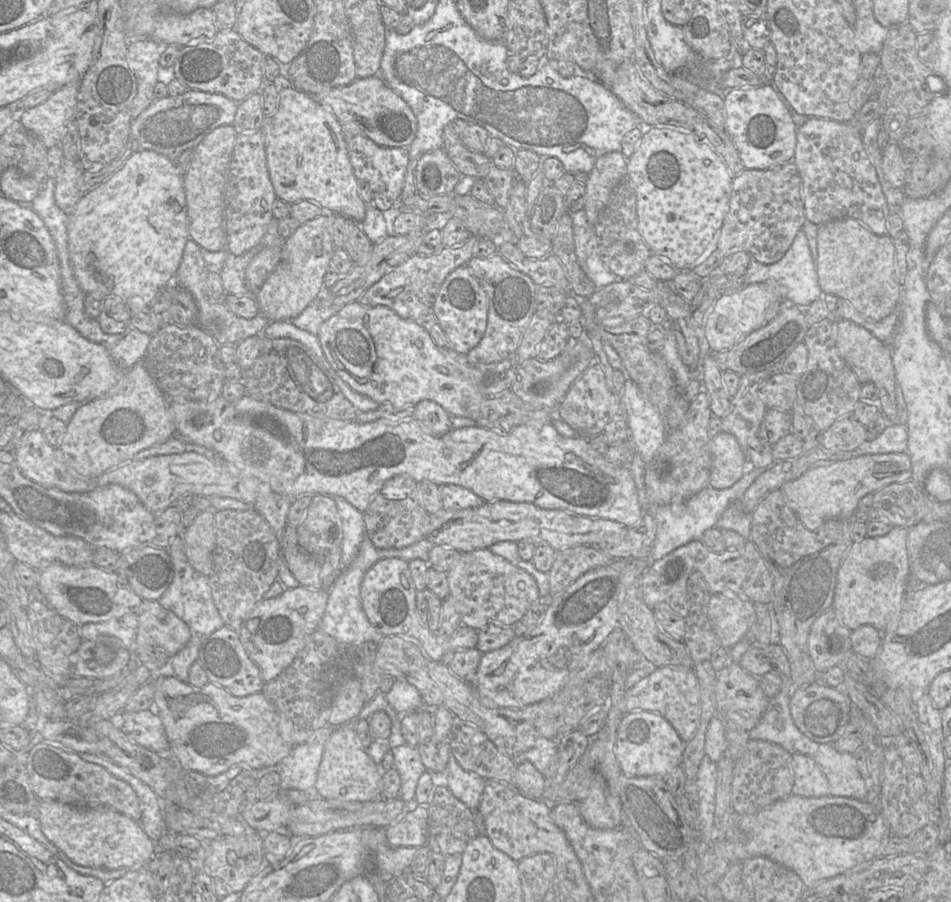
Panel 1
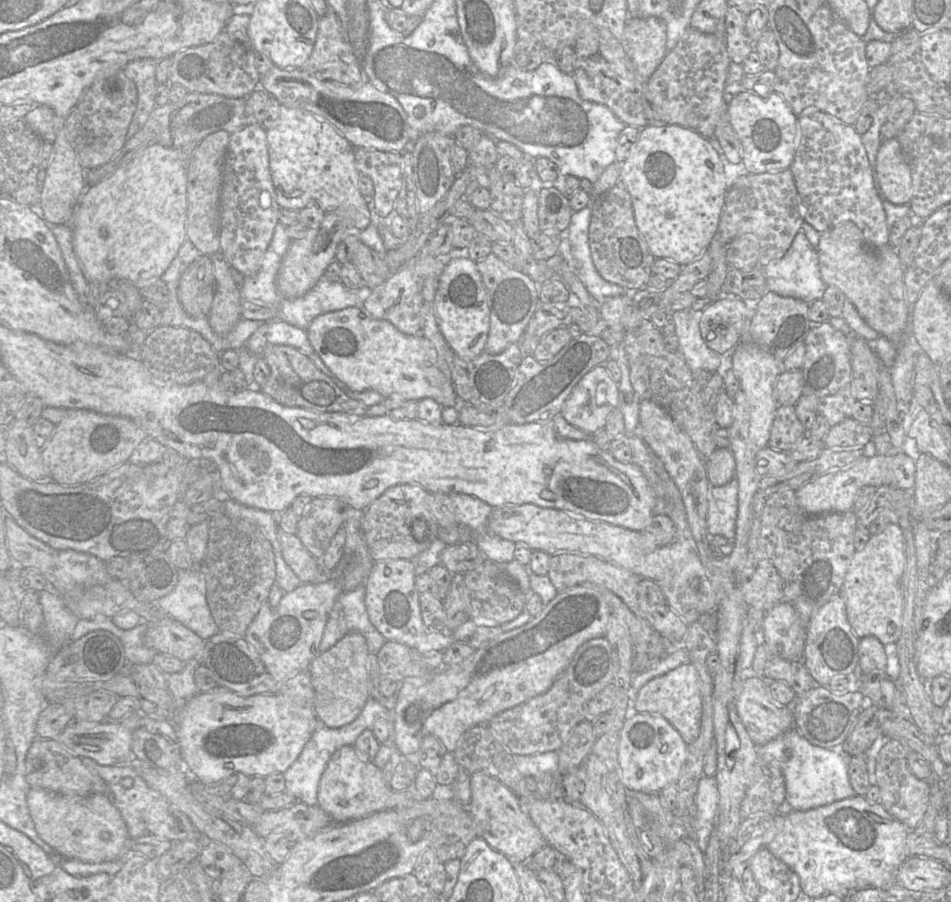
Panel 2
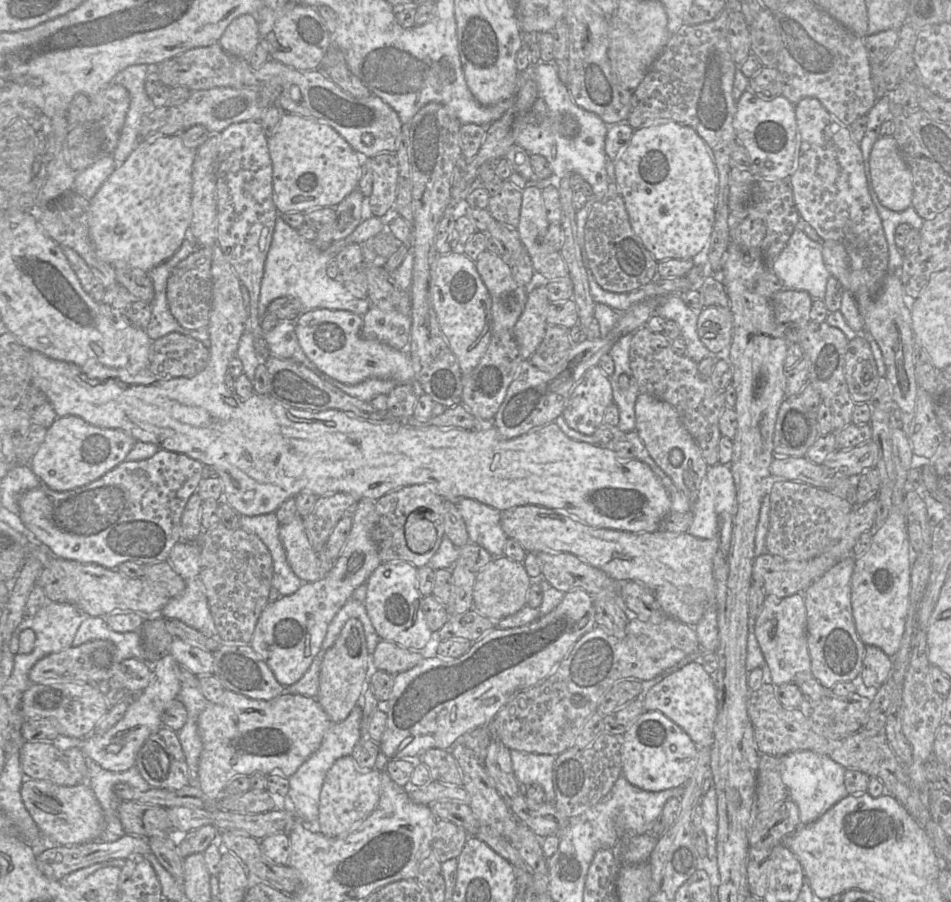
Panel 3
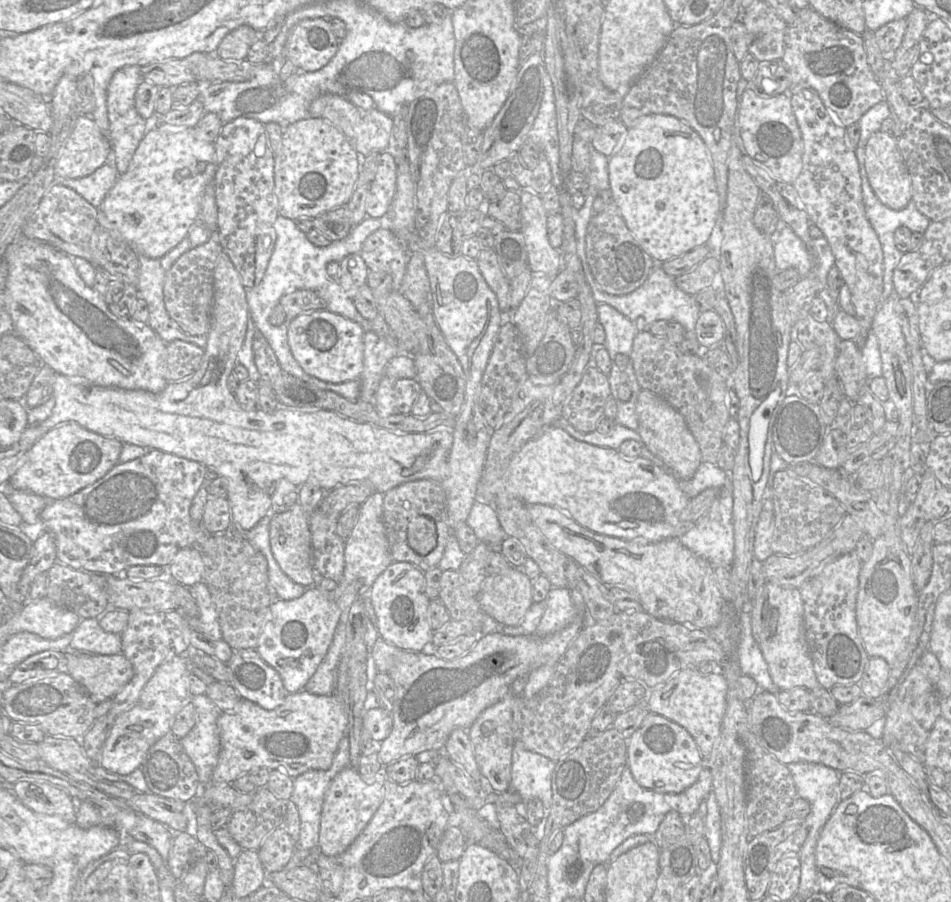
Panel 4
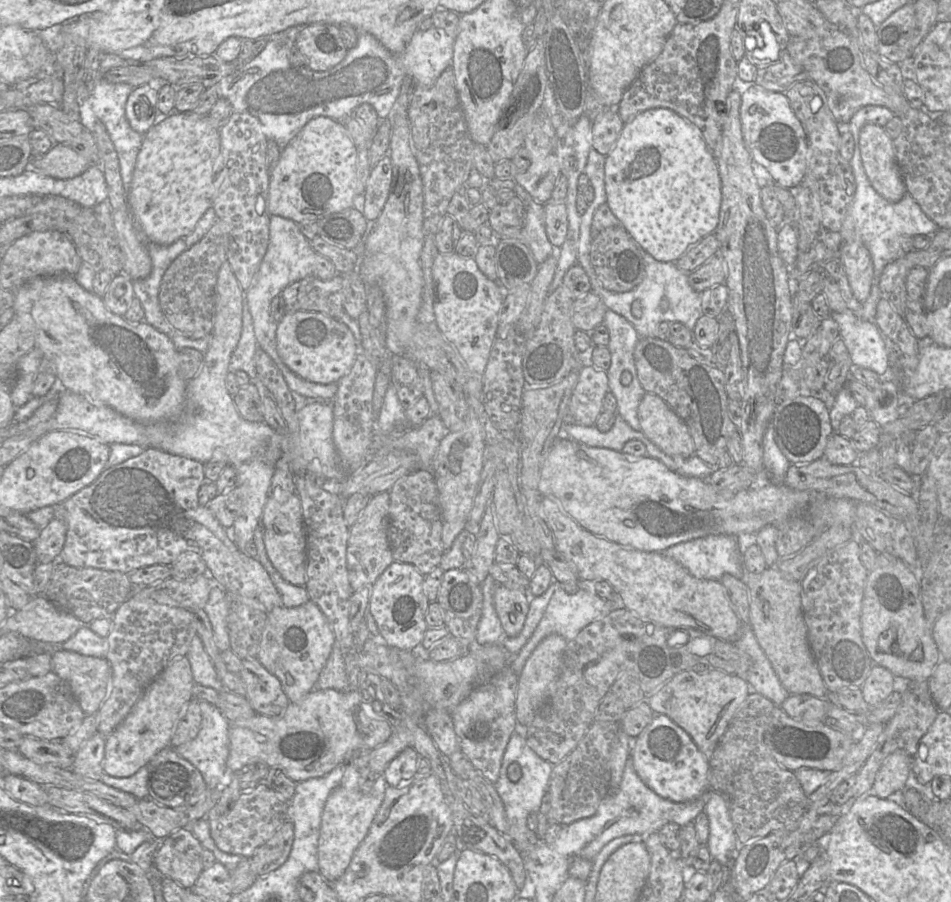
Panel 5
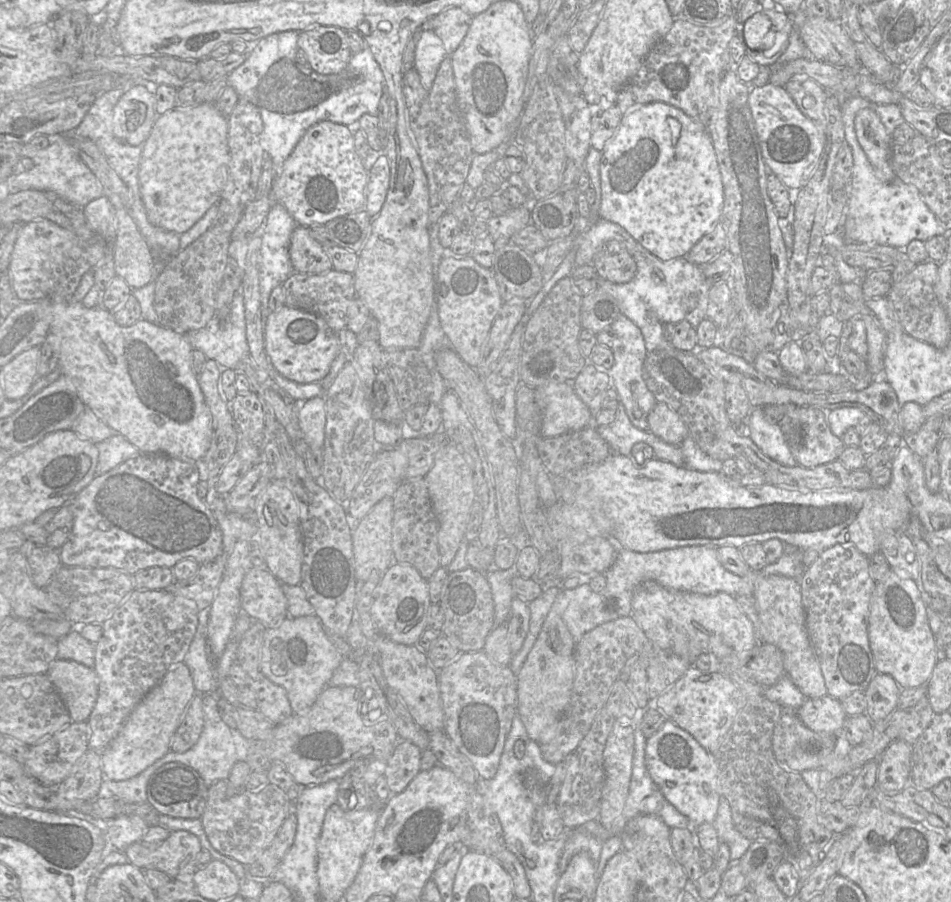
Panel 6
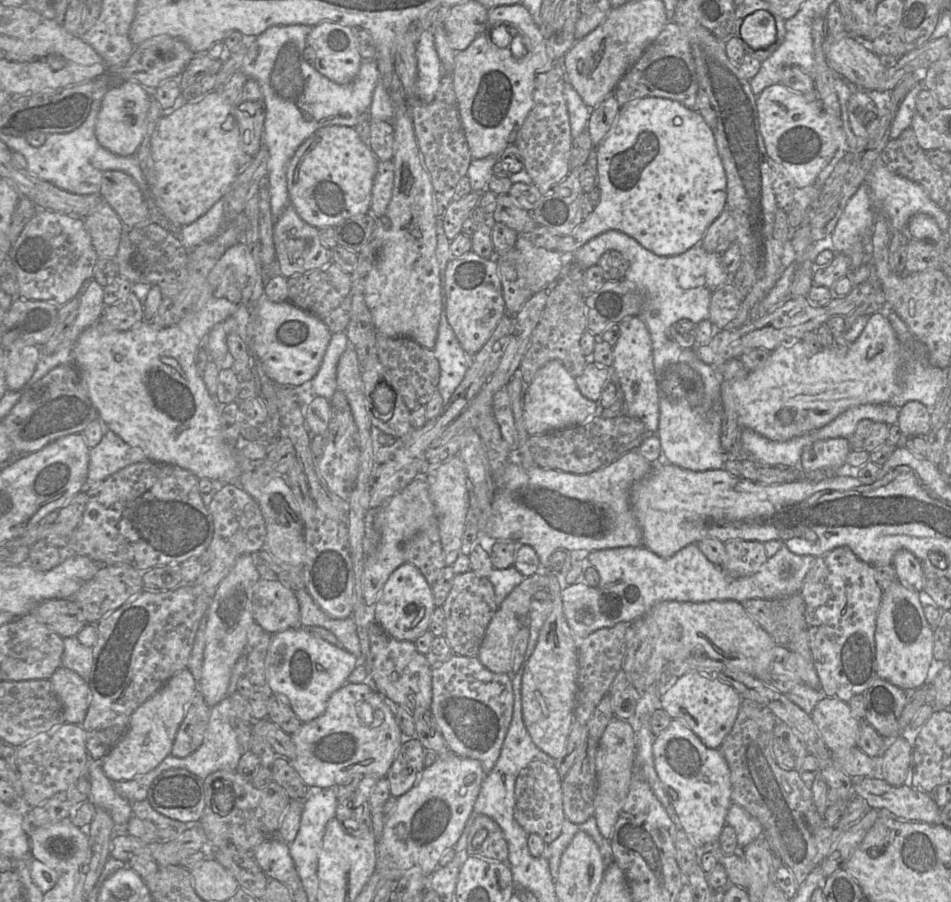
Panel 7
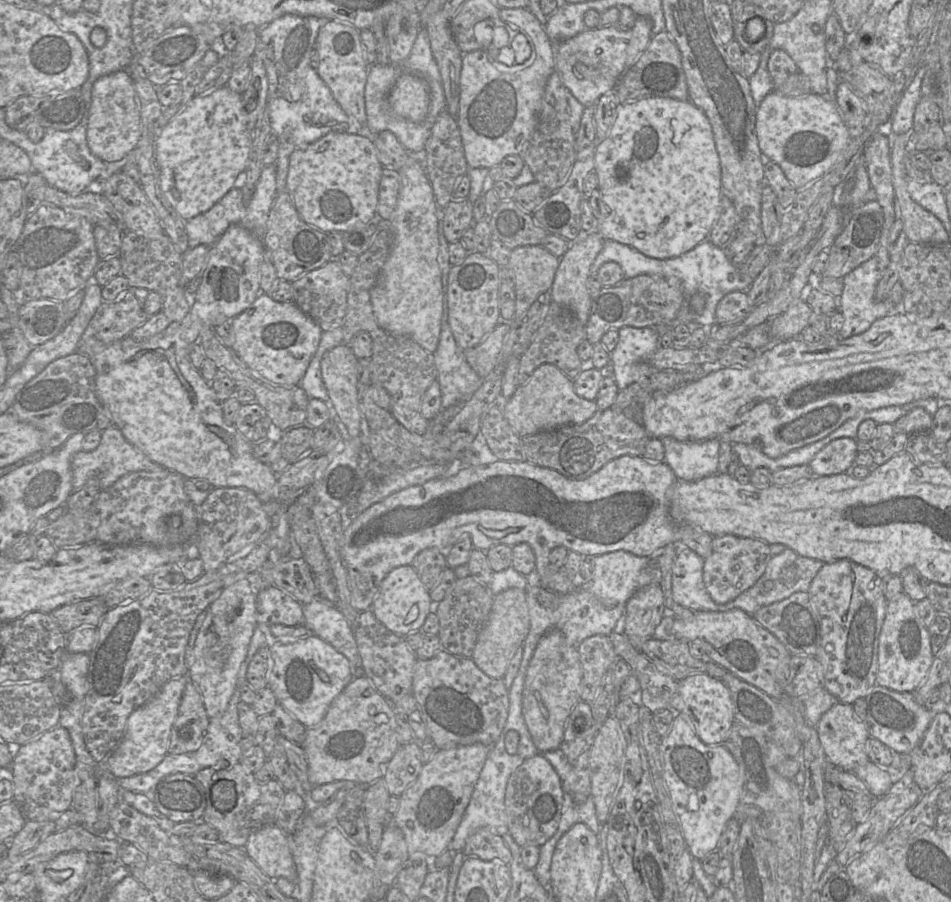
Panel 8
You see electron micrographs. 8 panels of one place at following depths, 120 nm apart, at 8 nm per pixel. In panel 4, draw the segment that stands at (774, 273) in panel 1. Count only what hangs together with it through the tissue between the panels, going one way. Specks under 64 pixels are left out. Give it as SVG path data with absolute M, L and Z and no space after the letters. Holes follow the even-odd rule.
M786 225L770 236L774 244L774 259L778 272L796 269L801 278L812 276L819 283L819 291L827 287L829 270L835 259L827 239L822 236L807 245Z

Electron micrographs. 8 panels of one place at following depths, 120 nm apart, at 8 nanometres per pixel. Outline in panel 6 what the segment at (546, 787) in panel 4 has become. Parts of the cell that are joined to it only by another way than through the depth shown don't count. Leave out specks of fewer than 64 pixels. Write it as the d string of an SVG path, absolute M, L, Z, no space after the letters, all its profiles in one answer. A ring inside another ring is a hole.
M516 712L495 776L490 781L481 779L477 789L482 792L486 804L500 820L506 848L516 855L522 865L526 865L527 860L531 860L521 852L527 852L527 838L531 838L531 827L535 815L535 806L523 785L523 773L527 770L538 771L541 783L548 785L550 778L555 773L555 765L543 758L540 745L528 736L519 714ZM517 740L522 740L525 744L522 758L517 758L514 754L514 744Z

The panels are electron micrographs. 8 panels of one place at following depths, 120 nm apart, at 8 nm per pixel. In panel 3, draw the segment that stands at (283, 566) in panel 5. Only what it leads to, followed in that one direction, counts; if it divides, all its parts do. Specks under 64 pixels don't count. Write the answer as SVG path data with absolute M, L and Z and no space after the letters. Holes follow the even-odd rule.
M297 514L290 523L281 525L279 537L291 569L303 583L321 579L318 554L308 540L303 517Z

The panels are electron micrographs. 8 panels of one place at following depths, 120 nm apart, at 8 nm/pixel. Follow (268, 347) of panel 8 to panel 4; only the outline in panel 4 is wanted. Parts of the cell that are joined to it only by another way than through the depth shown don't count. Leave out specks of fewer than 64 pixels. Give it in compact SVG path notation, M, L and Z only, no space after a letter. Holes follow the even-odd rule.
M316 310L295 317L288 324L288 343L301 368L329 383L359 380L363 371L364 330L356 322L328 310Z

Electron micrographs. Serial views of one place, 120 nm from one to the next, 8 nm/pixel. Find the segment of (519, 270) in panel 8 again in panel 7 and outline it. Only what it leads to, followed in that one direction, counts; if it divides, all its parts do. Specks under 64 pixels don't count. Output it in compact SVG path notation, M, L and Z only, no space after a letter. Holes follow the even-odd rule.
M518 235L515 249L525 259L526 279L533 294L553 284L563 275L562 254L536 247L524 235Z

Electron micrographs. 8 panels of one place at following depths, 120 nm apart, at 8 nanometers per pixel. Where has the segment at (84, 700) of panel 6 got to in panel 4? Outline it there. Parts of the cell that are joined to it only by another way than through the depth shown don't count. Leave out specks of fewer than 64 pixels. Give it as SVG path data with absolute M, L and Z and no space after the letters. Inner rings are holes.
M68 651L67 668L67 674L87 690L96 704L112 699L134 675L132 663L121 653L102 655Z

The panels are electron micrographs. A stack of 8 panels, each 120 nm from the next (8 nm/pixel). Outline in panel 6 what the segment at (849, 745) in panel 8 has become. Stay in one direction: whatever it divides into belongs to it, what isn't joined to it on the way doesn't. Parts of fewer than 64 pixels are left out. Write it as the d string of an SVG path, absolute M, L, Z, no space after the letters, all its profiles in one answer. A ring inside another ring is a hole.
M829 695L807 698L796 710L800 721L818 734L840 735L847 717L841 701Z

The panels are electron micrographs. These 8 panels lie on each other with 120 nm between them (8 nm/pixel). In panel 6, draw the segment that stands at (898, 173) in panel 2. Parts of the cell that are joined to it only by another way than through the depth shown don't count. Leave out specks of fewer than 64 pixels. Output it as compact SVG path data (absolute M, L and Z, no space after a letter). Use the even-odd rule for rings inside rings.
M871 108L859 110L855 116L854 126L857 140L875 175L883 182L894 181L896 175L890 163L892 139L877 113Z

